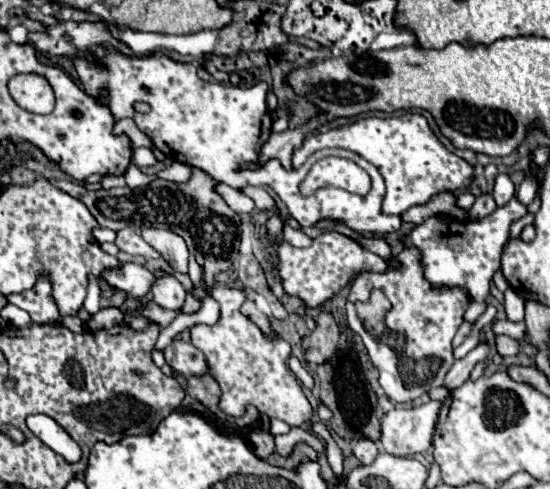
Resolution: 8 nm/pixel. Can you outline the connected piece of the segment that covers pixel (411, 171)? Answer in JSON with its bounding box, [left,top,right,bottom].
[292,114,472,214]

